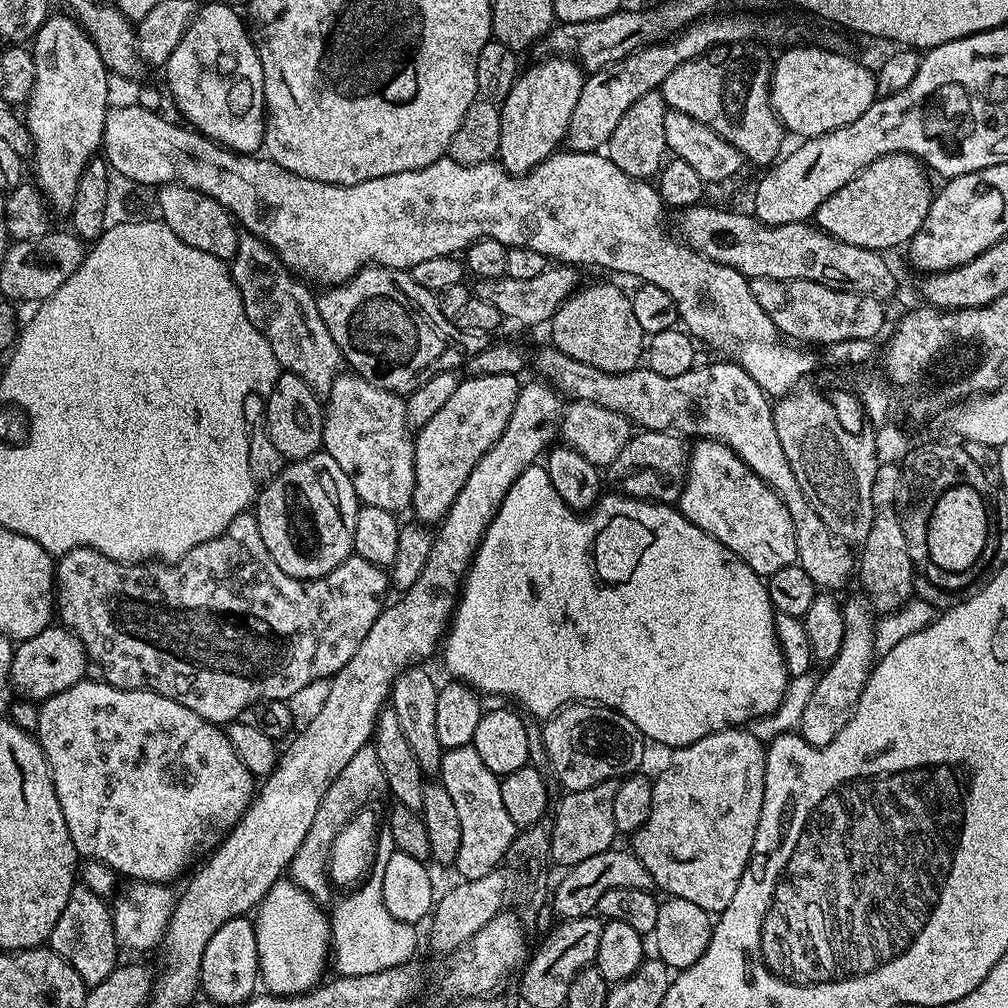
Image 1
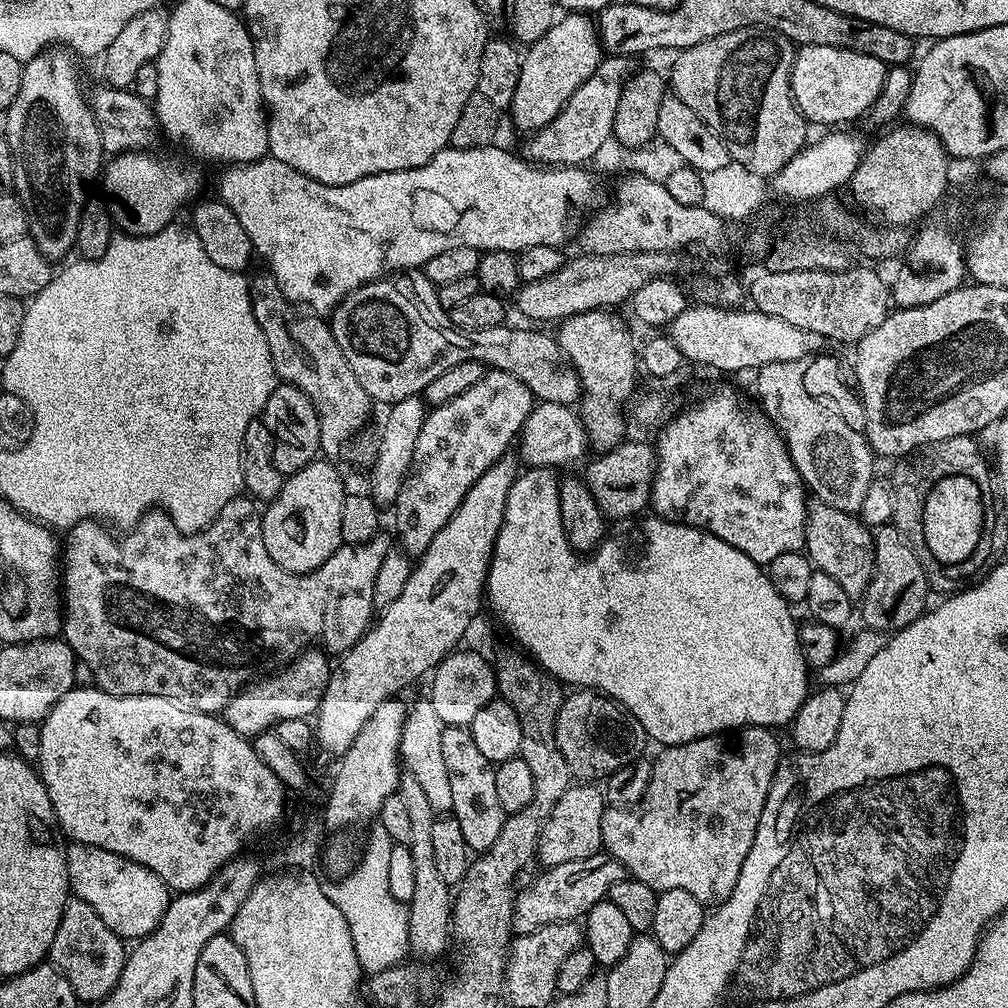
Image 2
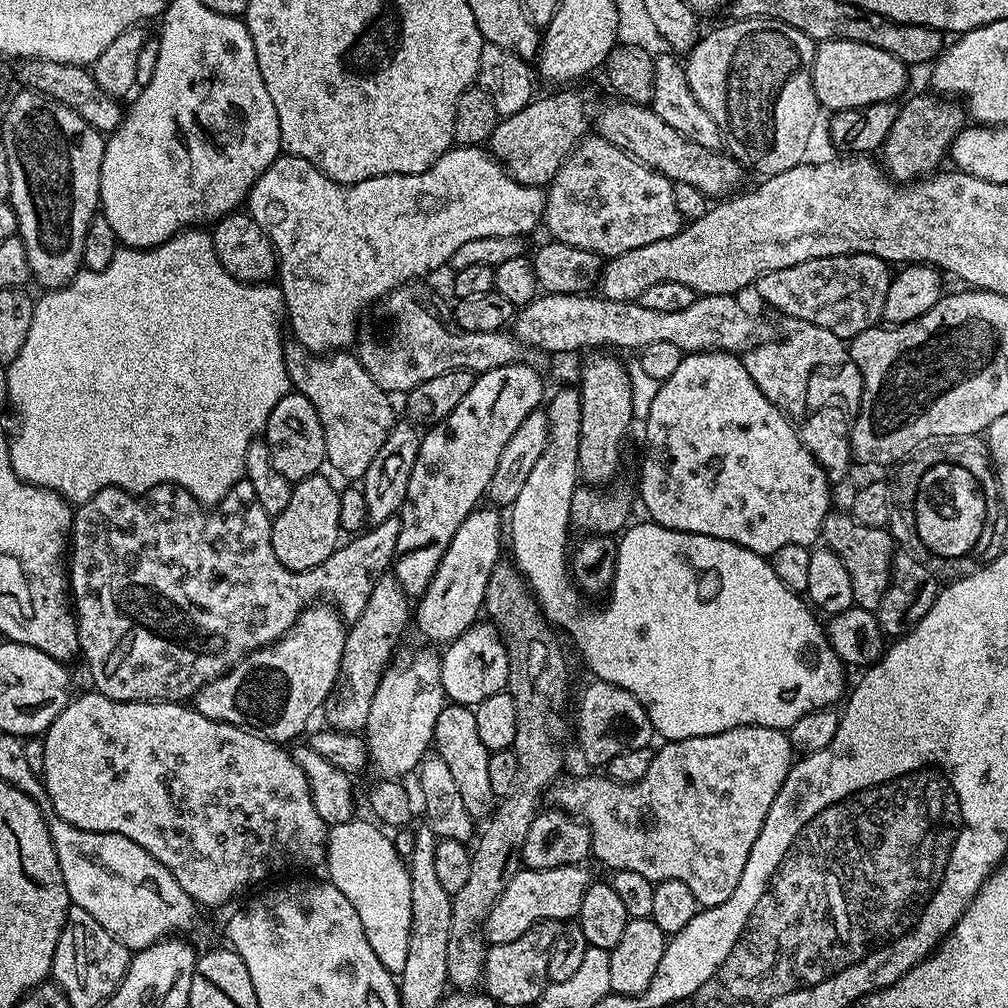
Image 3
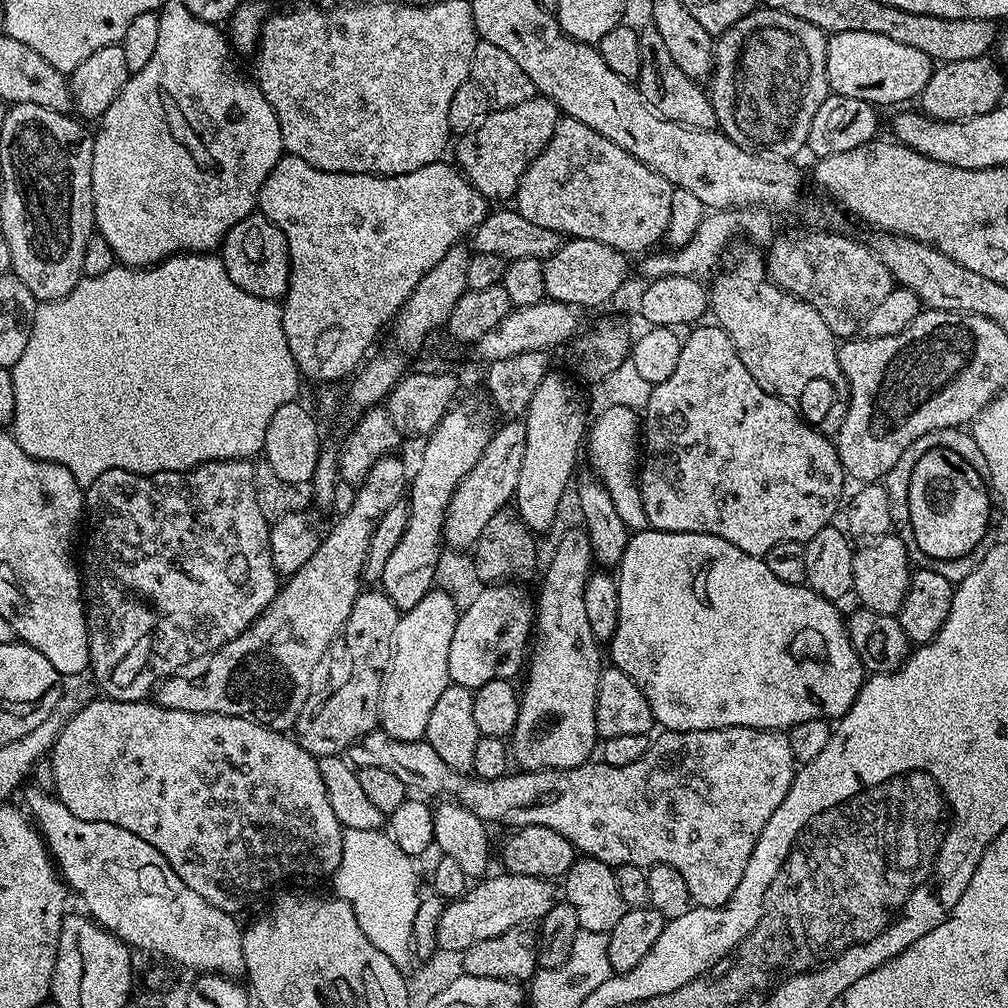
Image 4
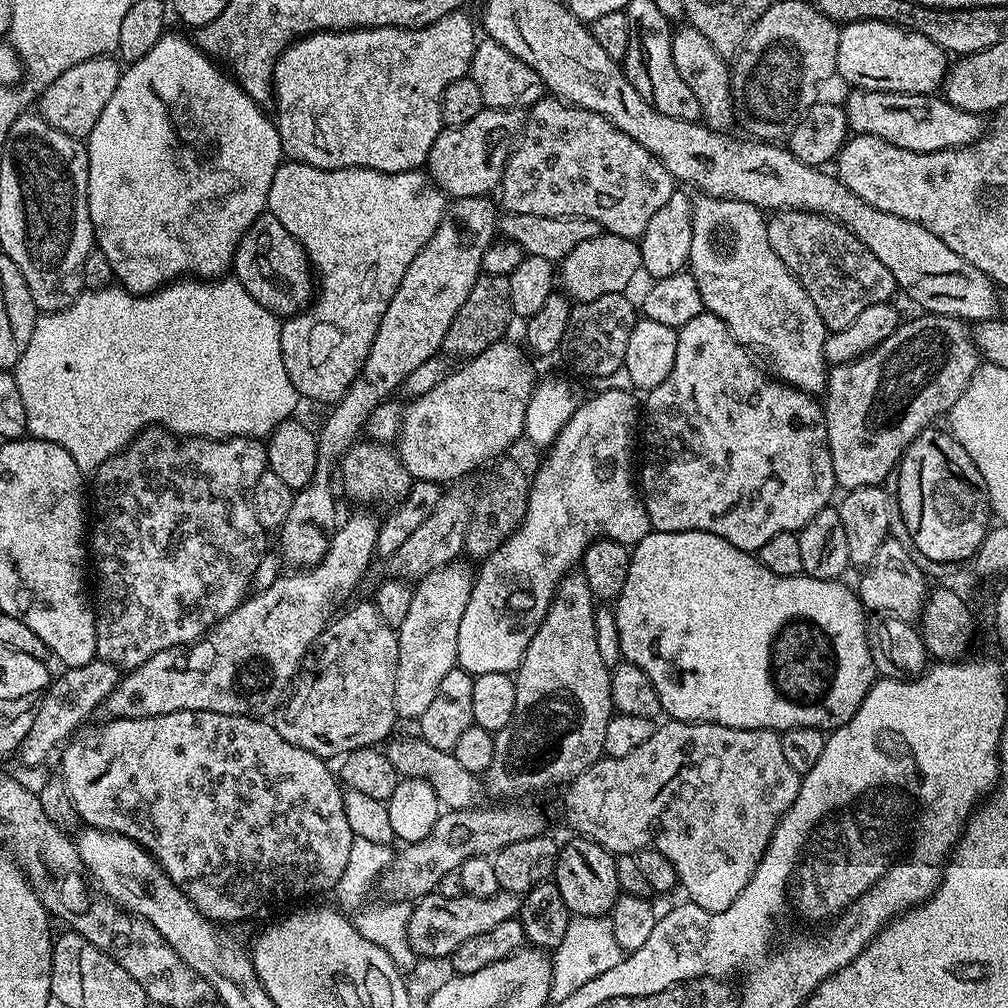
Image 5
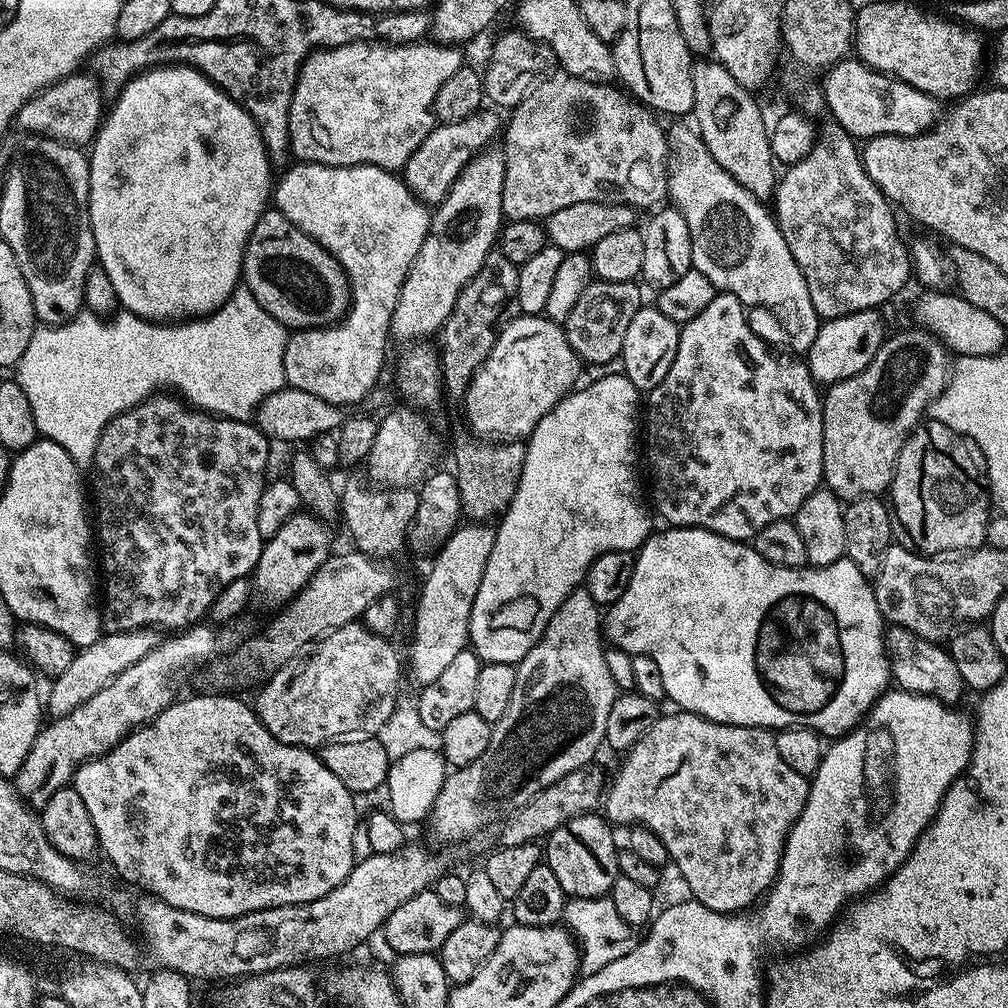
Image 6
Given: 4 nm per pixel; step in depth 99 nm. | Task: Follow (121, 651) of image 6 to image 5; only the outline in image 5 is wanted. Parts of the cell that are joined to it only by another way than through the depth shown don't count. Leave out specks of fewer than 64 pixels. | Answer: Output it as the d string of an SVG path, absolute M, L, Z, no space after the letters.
M97 658L84 667L63 671L63 675L49 685L33 713L30 730L18 749L18 757L26 767L44 763L55 749L57 751L76 734L94 709L107 701L120 681L112 671L113 667L107 661Z

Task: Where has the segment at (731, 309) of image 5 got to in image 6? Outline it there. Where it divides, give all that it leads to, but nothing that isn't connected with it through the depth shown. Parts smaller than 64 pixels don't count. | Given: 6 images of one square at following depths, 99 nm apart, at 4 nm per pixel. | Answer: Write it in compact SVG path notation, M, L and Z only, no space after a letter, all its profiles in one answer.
M676 122L671 129L667 129L668 138L668 196L671 203L682 214L682 218L686 218L686 226L690 226L690 238L692 239L692 267L697 268L702 274L706 274L706 278L710 278L710 282L715 286L717 293L729 292L734 294L734 298L738 298L749 309L765 308L768 312L773 312L780 319L780 324L784 327L784 332L788 335L788 340L792 343L791 351L796 354L806 354L810 350L810 346L814 346L814 338L820 329L822 318L814 310L814 302L810 302L810 290L806 286L806 278L802 274L802 270L798 266L798 262L794 262L794 254L790 254L790 246L786 246L786 242L782 238L782 230L776 225L775 215L771 211L768 212L763 208L761 201L745 190L742 185L735 180L730 174L726 174L726 170L722 170L722 166L718 166L718 162L714 162L714 158L710 154L710 150L706 150L706 146L702 142L699 132L688 122Z

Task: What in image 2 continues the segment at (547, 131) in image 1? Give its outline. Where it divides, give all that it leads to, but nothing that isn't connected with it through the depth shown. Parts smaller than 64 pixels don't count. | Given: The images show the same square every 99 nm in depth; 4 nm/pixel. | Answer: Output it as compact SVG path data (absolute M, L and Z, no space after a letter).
M570 12L561 15L546 30L542 38L527 45L520 61L518 90L510 115L524 134L531 134L549 124L566 106L566 102L594 74L602 59L602 45L598 24L591 15L583 12Z

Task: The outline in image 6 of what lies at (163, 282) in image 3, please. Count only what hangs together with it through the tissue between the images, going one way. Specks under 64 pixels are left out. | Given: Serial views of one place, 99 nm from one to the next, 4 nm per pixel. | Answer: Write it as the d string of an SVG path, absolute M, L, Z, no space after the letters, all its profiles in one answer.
M237 286L232 291L232 296L219 308L217 312L211 312L210 315L203 318L193 318L187 322L157 322L154 320L143 320L140 316L135 316L133 312L123 310L117 311L111 318L95 316L94 313L81 310L70 322L65 324L54 324L51 326L37 327L30 338L30 346L26 346L23 356L16 365L16 379L25 391L30 401L31 413L34 414L37 433L47 440L52 440L55 444L62 446L71 456L71 460L82 470L89 469L92 464L93 456L97 452L98 439L101 432L109 422L117 416L118 413L126 409L134 408L142 401L149 399L157 392L163 391L166 386L178 391L178 393L191 407L198 408L200 411L209 412L212 415L230 417L231 420L248 420L253 417L256 407L270 394L277 392L278 389L285 387L287 380L285 378L286 342L289 333L283 324L280 324L254 298L247 286Z

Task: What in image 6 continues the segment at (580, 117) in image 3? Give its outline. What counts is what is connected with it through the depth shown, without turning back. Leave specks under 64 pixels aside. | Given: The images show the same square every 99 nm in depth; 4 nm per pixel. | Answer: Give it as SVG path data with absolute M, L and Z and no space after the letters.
M481 110L470 114L470 118L462 122L437 123L426 138L426 142L422 142L422 146L418 146L418 150L414 150L414 154L410 154L410 158L404 164L402 169L404 185L425 204L439 206L450 186L454 186L458 174L462 174L467 164L495 141L492 140L495 136L497 139L501 135L502 120L495 116L497 115L495 111L492 112Z

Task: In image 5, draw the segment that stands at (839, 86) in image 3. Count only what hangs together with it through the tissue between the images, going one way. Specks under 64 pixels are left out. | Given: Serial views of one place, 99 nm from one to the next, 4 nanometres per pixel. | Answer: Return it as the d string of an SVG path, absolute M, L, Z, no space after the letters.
M853 20L840 28L838 38L838 58L836 72L848 80L869 80L869 85L875 86L885 94L892 92L912 92L911 94L932 94L943 85L944 77L950 67L949 53L917 32L910 32L898 24L890 24L886 20Z

